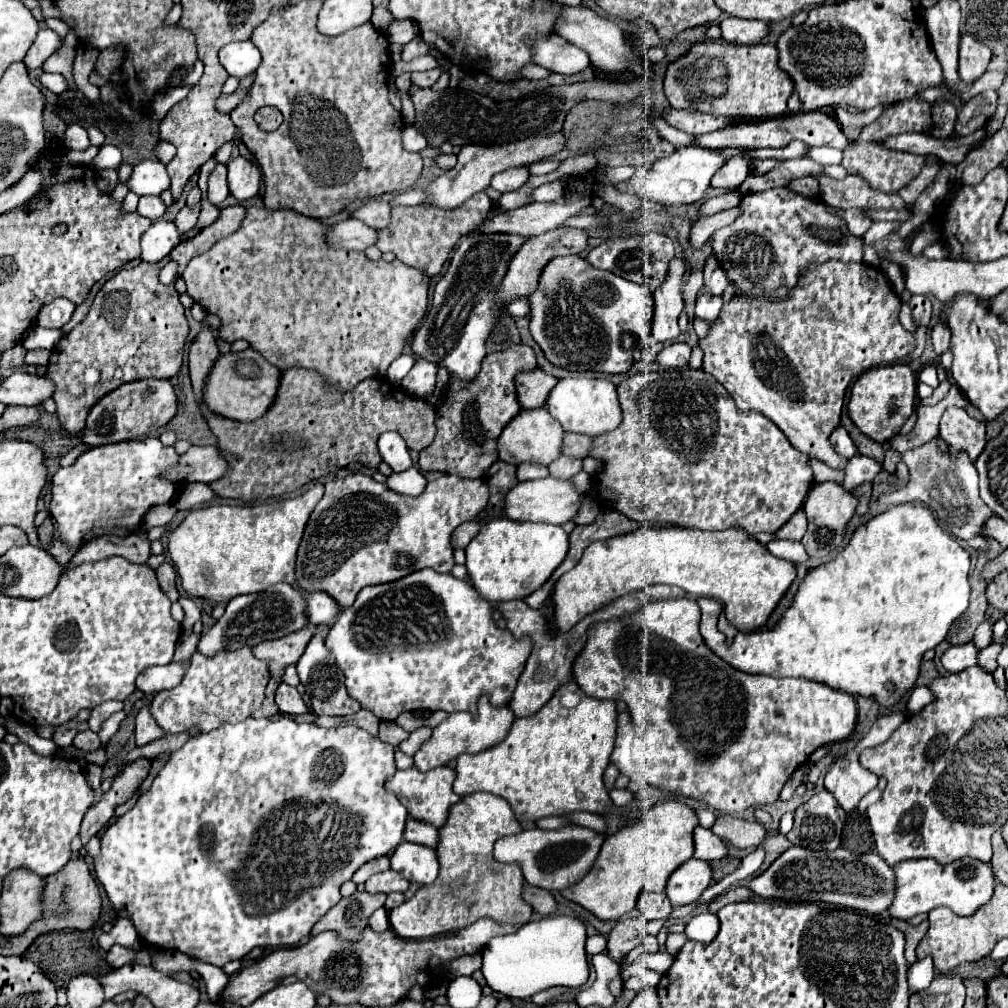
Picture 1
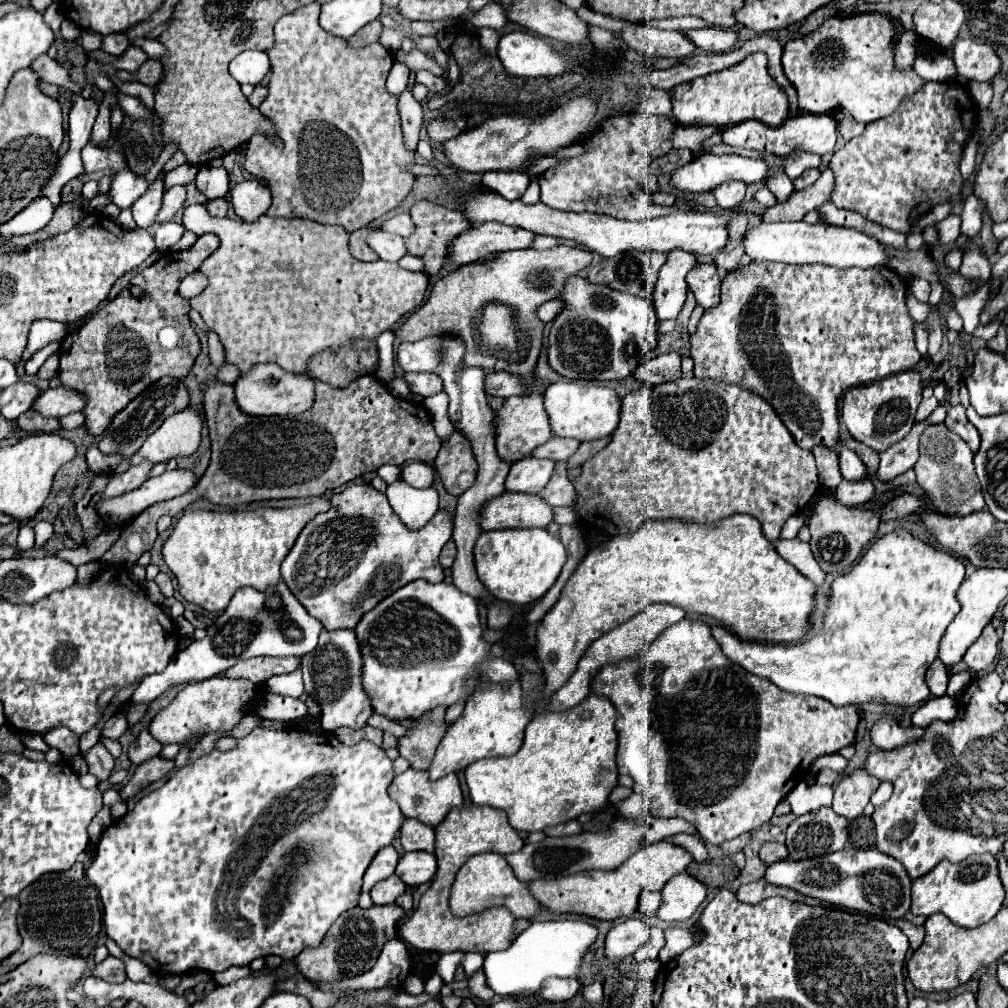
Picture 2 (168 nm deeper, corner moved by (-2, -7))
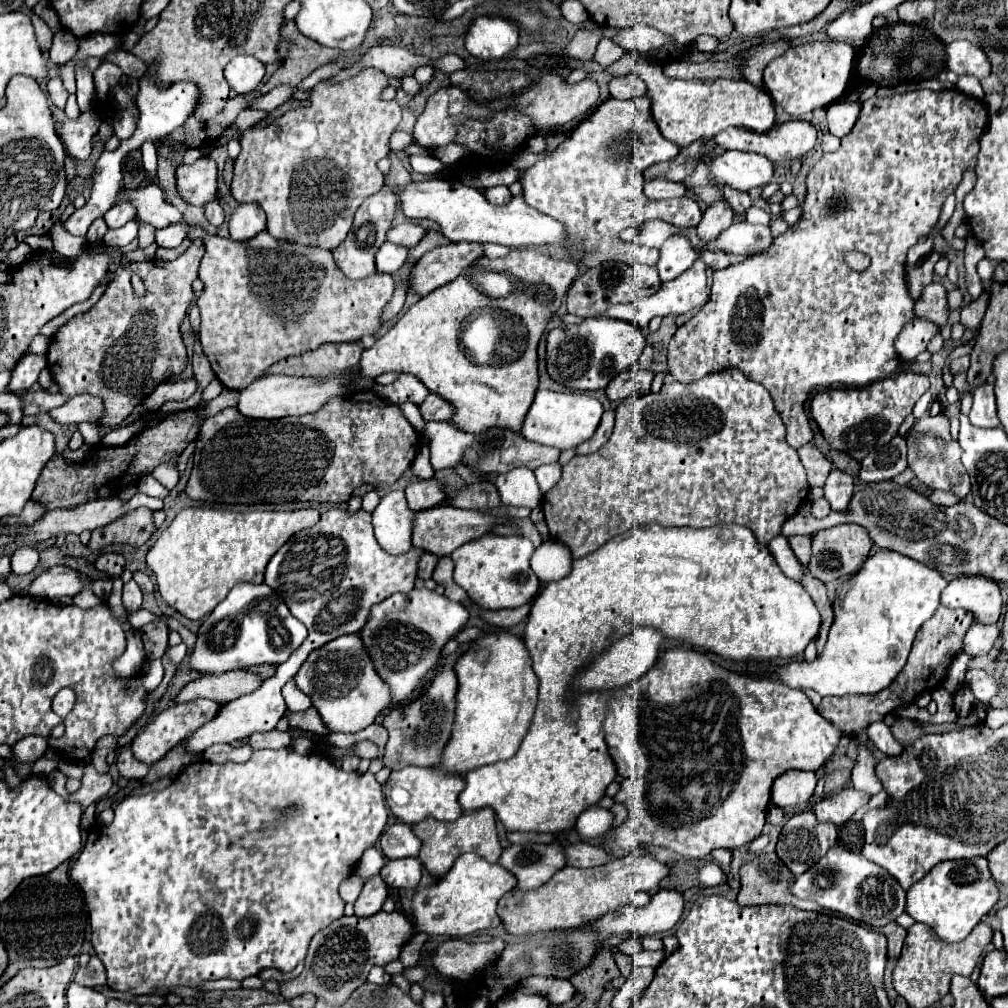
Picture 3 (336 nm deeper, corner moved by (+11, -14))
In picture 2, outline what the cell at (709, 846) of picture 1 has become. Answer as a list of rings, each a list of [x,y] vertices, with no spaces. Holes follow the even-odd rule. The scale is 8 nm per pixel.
[[[678,833],[678,835],[668,837],[668,841],[672,841],[672,843],[684,847],[686,851],[690,851],[696,861],[706,861],[706,859],[708,859],[708,849],[706,849],[706,845],[700,841],[700,837],[696,837],[696,835]]]

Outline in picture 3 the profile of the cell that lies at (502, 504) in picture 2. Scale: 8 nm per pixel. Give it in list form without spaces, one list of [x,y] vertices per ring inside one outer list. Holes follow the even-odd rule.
[[[437,506],[431,510],[417,512],[413,518],[413,530],[411,530],[411,540],[415,548],[421,548],[425,552],[431,552],[435,556],[449,556],[455,548],[463,546],[469,540],[475,540],[491,530],[495,524],[493,516],[487,516],[479,510],[461,510],[453,506]]]

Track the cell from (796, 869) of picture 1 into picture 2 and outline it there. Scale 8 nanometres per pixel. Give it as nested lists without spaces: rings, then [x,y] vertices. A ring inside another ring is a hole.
[[[844,847],[832,855],[820,859],[802,859],[802,861],[776,861],[766,871],[766,881],[778,887],[788,887],[800,895],[838,905],[850,911],[868,913],[884,921],[894,921],[904,917],[910,909],[910,877],[904,871],[904,865],[878,849],[852,849]]]

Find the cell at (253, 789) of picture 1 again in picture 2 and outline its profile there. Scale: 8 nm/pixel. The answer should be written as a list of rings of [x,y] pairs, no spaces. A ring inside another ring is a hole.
[[[256,727],[250,735],[238,739],[238,745],[230,751],[210,751],[198,757],[194,763],[178,769],[160,789],[144,795],[136,807],[126,813],[118,823],[108,827],[96,847],[96,857],[86,869],[88,881],[100,891],[104,905],[104,927],[110,939],[114,939],[120,949],[136,959],[150,957],[154,973],[176,973],[182,975],[190,969],[202,971],[224,971],[234,965],[248,965],[256,957],[278,955],[282,959],[294,959],[302,949],[316,947],[330,925],[340,913],[358,905],[358,895],[362,887],[362,875],[382,847],[392,845],[398,835],[404,815],[398,803],[390,799],[388,785],[394,781],[392,761],[386,751],[372,741],[360,741],[356,745],[342,745],[334,735],[312,735],[306,731],[276,731],[266,727]]]

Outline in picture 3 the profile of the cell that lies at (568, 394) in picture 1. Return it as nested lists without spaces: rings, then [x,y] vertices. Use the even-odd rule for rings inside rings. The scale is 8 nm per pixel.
[[[537,390],[535,400],[523,420],[521,426],[521,436],[543,444],[543,446],[553,446],[559,450],[567,450],[567,448],[575,448],[581,442],[589,440],[593,436],[593,432],[597,430],[599,422],[601,422],[601,414],[603,414],[603,406],[599,400],[595,400],[589,394],[583,392],[553,392],[553,390]]]

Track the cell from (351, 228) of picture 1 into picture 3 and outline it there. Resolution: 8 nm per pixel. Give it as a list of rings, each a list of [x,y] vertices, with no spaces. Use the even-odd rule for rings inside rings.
[[[385,242],[385,244],[379,248],[379,254],[377,254],[377,258],[375,258],[377,270],[379,270],[379,272],[385,272],[385,274],[395,274],[395,272],[401,270],[403,264],[407,262],[407,254],[409,254],[409,250],[407,250],[405,246]]]

